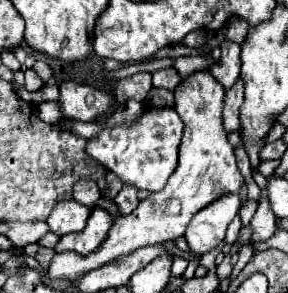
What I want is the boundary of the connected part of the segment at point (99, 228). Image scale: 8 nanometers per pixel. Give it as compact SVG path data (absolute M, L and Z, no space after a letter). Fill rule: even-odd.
M95 208L85 230L79 234L67 234L67 236L59 238L59 242L53 250L55 252L69 252L71 250L81 256L87 256L87 254L95 252L99 248L99 244L103 244L111 224L113 224L113 220L111 220L109 212Z

